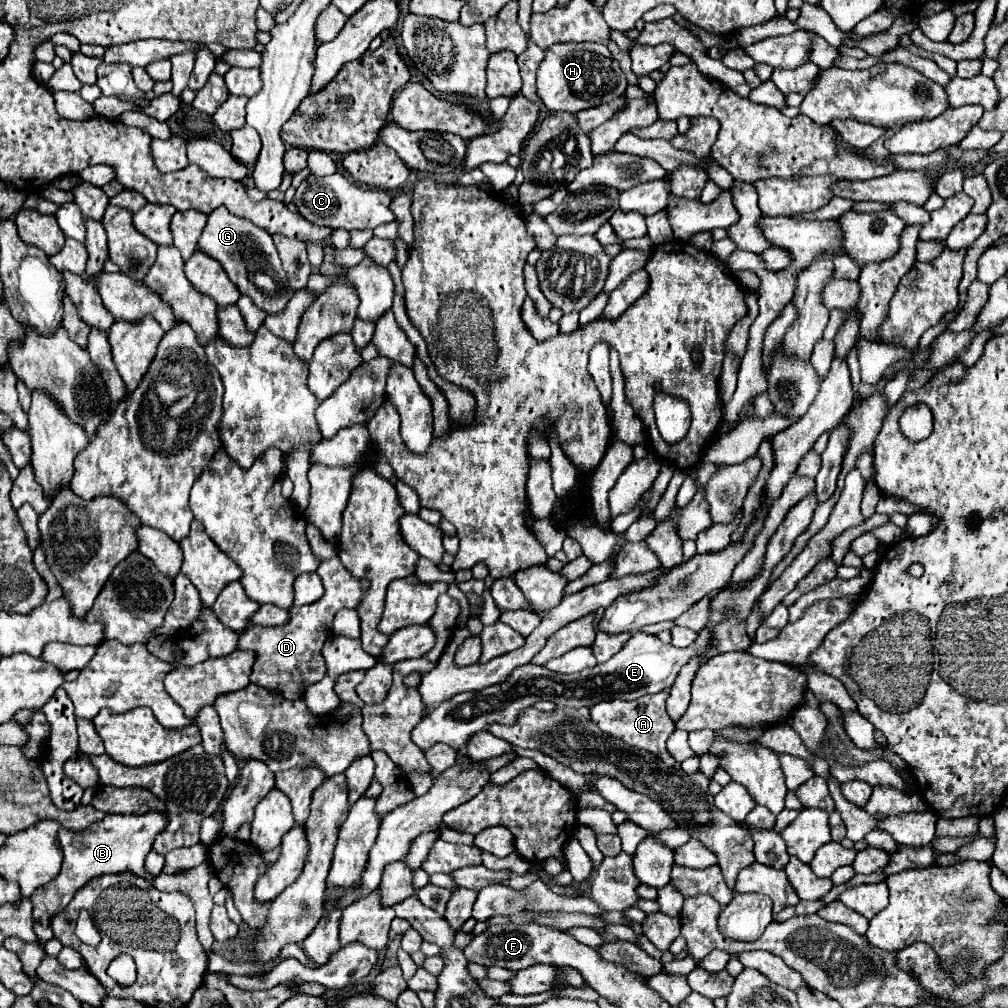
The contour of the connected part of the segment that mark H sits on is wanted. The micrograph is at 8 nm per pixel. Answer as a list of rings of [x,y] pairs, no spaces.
[[[595,42],[587,44],[553,44],[537,72],[537,96],[551,112],[579,112],[597,104],[611,102],[625,94],[627,78],[619,62],[607,48]]]

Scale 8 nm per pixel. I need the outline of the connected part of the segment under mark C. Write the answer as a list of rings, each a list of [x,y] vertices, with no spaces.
[[[335,172],[331,176],[307,176],[301,186],[295,192],[293,204],[297,206],[299,214],[317,226],[327,228],[345,228],[345,230],[363,230],[363,228],[377,228],[381,224],[387,224],[395,220],[395,214],[391,212],[391,196],[383,190],[371,190],[361,188],[355,184],[349,184],[349,180]]]

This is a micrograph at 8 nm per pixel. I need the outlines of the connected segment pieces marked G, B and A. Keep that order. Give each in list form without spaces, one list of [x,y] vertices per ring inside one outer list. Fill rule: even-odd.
[[[219,206],[215,208],[211,214],[209,214],[209,220],[207,220],[207,226],[199,238],[199,244],[197,244],[197,250],[205,252],[207,256],[215,258],[227,272],[227,276],[231,278],[231,282],[239,288],[241,294],[249,296],[255,306],[263,308],[267,314],[277,314],[285,308],[287,300],[291,298],[291,288],[285,286],[285,272],[281,270],[281,260],[277,256],[277,250],[275,250],[275,244],[273,244],[273,238],[263,232],[259,226],[251,224],[249,220],[245,218],[239,218],[235,214],[231,214],[225,206]],[[261,270],[265,274],[269,274],[277,284],[279,284],[279,290],[277,294],[269,296],[265,294],[263,290],[259,290],[255,284],[253,284],[253,274]],[[281,282],[283,282],[283,288],[281,288]]]
[[[149,810],[145,814],[107,814],[103,820],[91,824],[89,828],[81,832],[73,832],[63,828],[59,832],[59,842],[63,848],[63,868],[55,880],[49,884],[37,888],[31,894],[33,902],[33,922],[35,922],[35,934],[41,942],[53,938],[51,930],[51,918],[63,910],[69,900],[75,896],[75,892],[87,884],[91,878],[101,874],[119,874],[119,872],[133,872],[137,876],[143,876],[145,880],[151,880],[153,876],[145,874],[143,862],[145,856],[151,852],[151,844],[159,832],[163,832],[169,824],[169,816],[163,810]]]
[[[661,690],[657,694],[647,694],[641,696],[633,702],[623,702],[623,700],[609,700],[609,702],[599,702],[591,708],[591,720],[609,736],[623,740],[629,746],[635,748],[647,748],[651,754],[661,754],[663,762],[673,766],[671,756],[667,756],[665,742],[667,738],[675,732],[675,722],[669,718],[665,710],[665,700],[669,698],[669,690]]]

